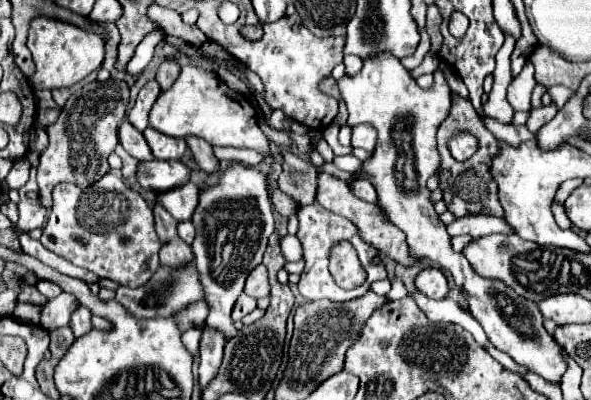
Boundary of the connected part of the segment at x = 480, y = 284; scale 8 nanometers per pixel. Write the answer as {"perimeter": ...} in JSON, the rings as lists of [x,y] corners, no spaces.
{"perimeter":[[[375,56],[371,60],[363,62],[363,68],[359,74],[355,76],[343,76],[337,80],[339,92],[349,108],[349,126],[355,126],[359,122],[369,122],[377,128],[379,138],[377,138],[377,146],[371,154],[371,158],[367,162],[363,162],[361,172],[367,176],[367,180],[375,186],[377,190],[377,198],[379,204],[383,208],[383,212],[387,214],[387,218],[405,232],[407,236],[407,244],[411,248],[411,254],[417,258],[427,258],[431,262],[437,262],[439,268],[447,270],[457,288],[461,290],[463,298],[469,304],[469,312],[479,320],[479,324],[483,326],[487,338],[503,352],[507,352],[513,360],[517,360],[519,364],[525,364],[531,372],[539,374],[541,378],[549,380],[549,382],[559,382],[567,364],[561,358],[561,348],[557,346],[557,342],[547,334],[547,330],[543,328],[543,318],[541,312],[537,308],[535,302],[519,296],[517,292],[511,292],[511,288],[507,288],[507,284],[503,284],[501,280],[487,280],[483,276],[477,276],[475,268],[471,268],[469,260],[461,254],[455,252],[451,248],[451,236],[447,234],[447,226],[441,222],[439,214],[435,212],[435,202],[431,200],[431,190],[427,188],[427,178],[431,174],[437,172],[441,158],[437,152],[437,140],[435,140],[435,132],[439,130],[439,124],[443,124],[443,120],[447,118],[447,108],[451,104],[451,88],[449,88],[445,77],[444,70],[447,64],[441,61],[436,72],[436,81],[433,88],[423,90],[417,86],[417,82],[409,76],[409,72],[401,66],[401,62],[397,58],[389,56]]]}

